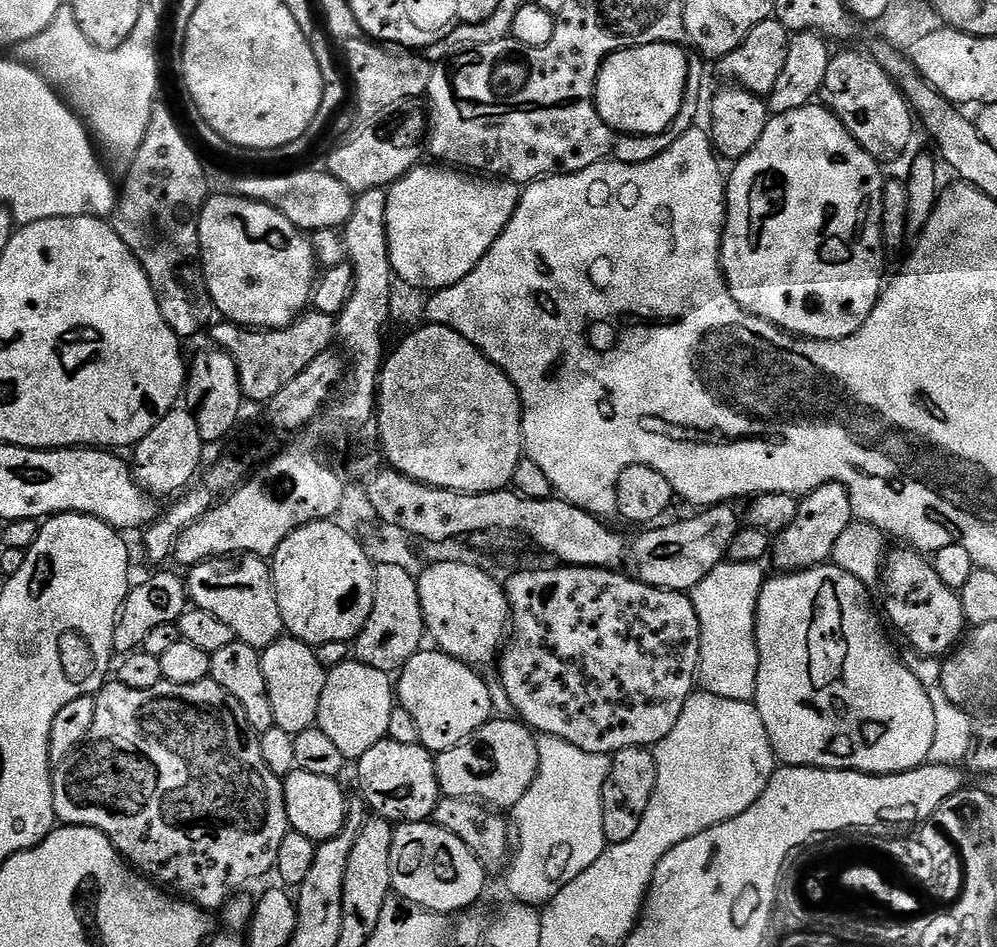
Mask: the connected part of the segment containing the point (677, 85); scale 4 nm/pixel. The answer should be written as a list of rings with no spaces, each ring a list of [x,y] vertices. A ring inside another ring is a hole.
[[[652,43],[615,52],[604,60],[595,92],[596,109],[602,120],[614,131],[632,136],[658,136],[668,131],[686,102],[690,56],[684,50],[678,44]]]

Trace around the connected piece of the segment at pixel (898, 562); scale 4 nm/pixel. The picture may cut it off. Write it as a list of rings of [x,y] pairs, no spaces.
[[[896,546],[887,553],[882,573],[884,612],[887,623],[904,635],[907,647],[922,656],[944,658],[961,643],[966,632],[962,602],[953,589],[938,578],[931,559],[911,546]]]

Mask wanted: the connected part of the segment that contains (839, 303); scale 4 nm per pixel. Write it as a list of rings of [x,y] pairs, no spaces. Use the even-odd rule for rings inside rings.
[[[819,102],[802,106],[798,110],[786,110],[786,114],[778,114],[769,119],[766,130],[762,130],[762,138],[758,138],[758,146],[750,150],[741,160],[735,161],[736,168],[726,180],[726,219],[724,235],[720,238],[720,267],[724,269],[724,281],[728,289],[734,294],[734,300],[754,314],[778,326],[784,332],[793,336],[804,336],[807,340],[841,340],[850,338],[870,318],[870,310],[878,302],[880,293],[886,283],[884,276],[884,235],[882,234],[882,194],[886,183],[886,176],[880,173],[881,161],[874,159],[842,126],[842,122],[830,109]]]

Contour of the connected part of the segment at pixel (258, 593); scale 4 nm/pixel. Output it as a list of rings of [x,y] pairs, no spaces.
[[[241,554],[204,560],[191,565],[189,572],[192,572],[186,576],[189,601],[195,607],[206,610],[206,614],[214,614],[214,618],[226,622],[235,639],[263,650],[285,635],[272,569],[265,557]]]

